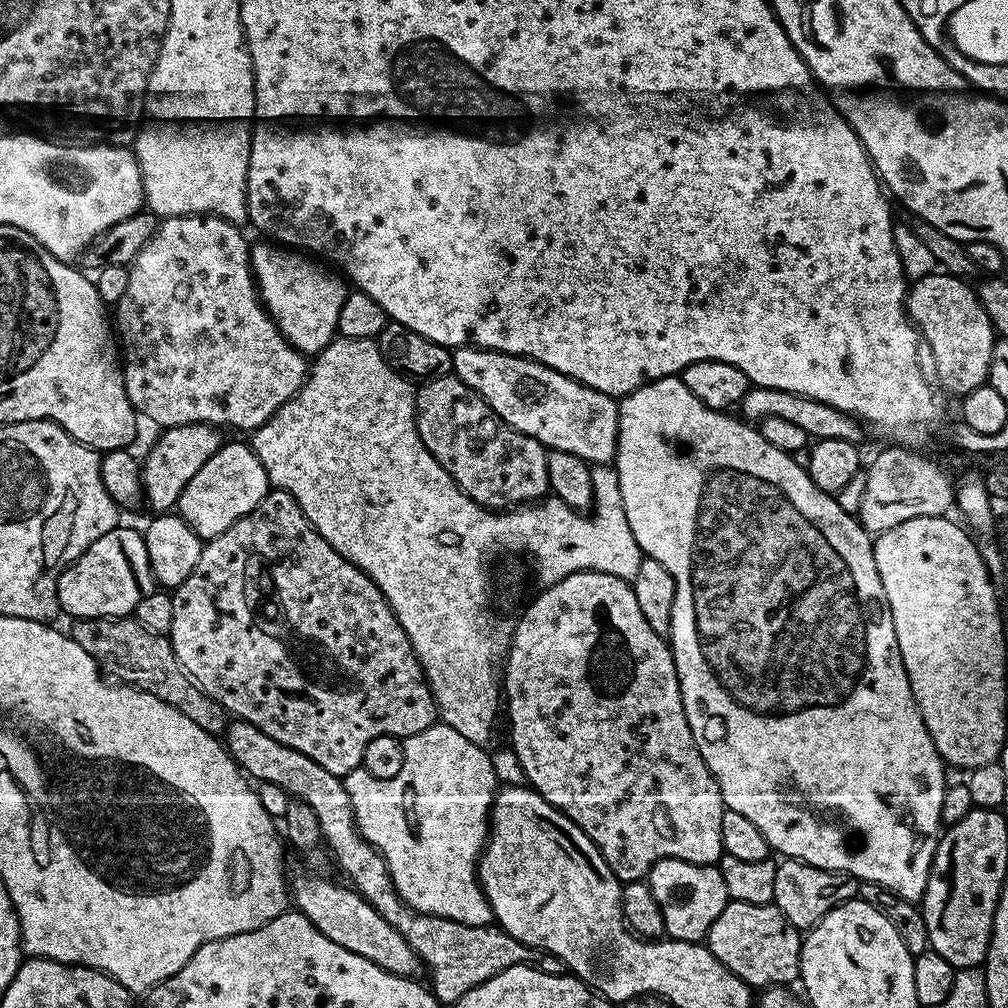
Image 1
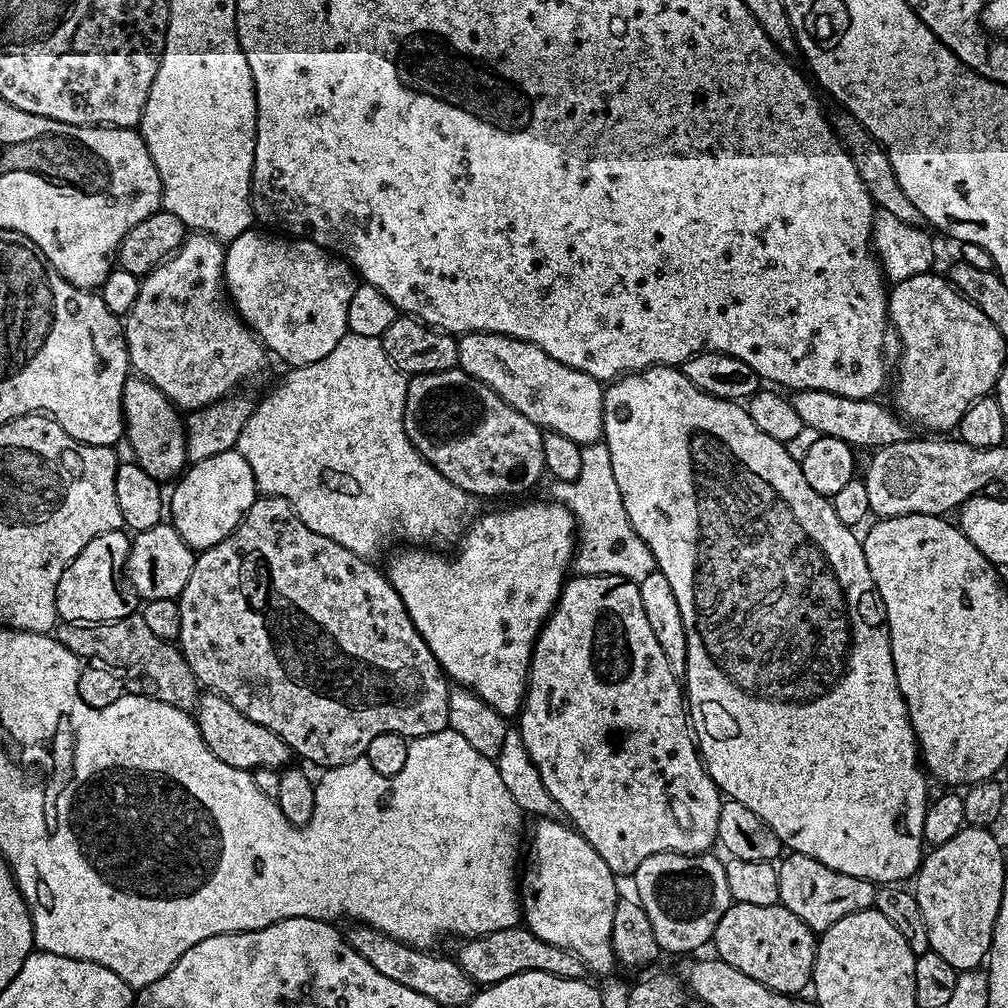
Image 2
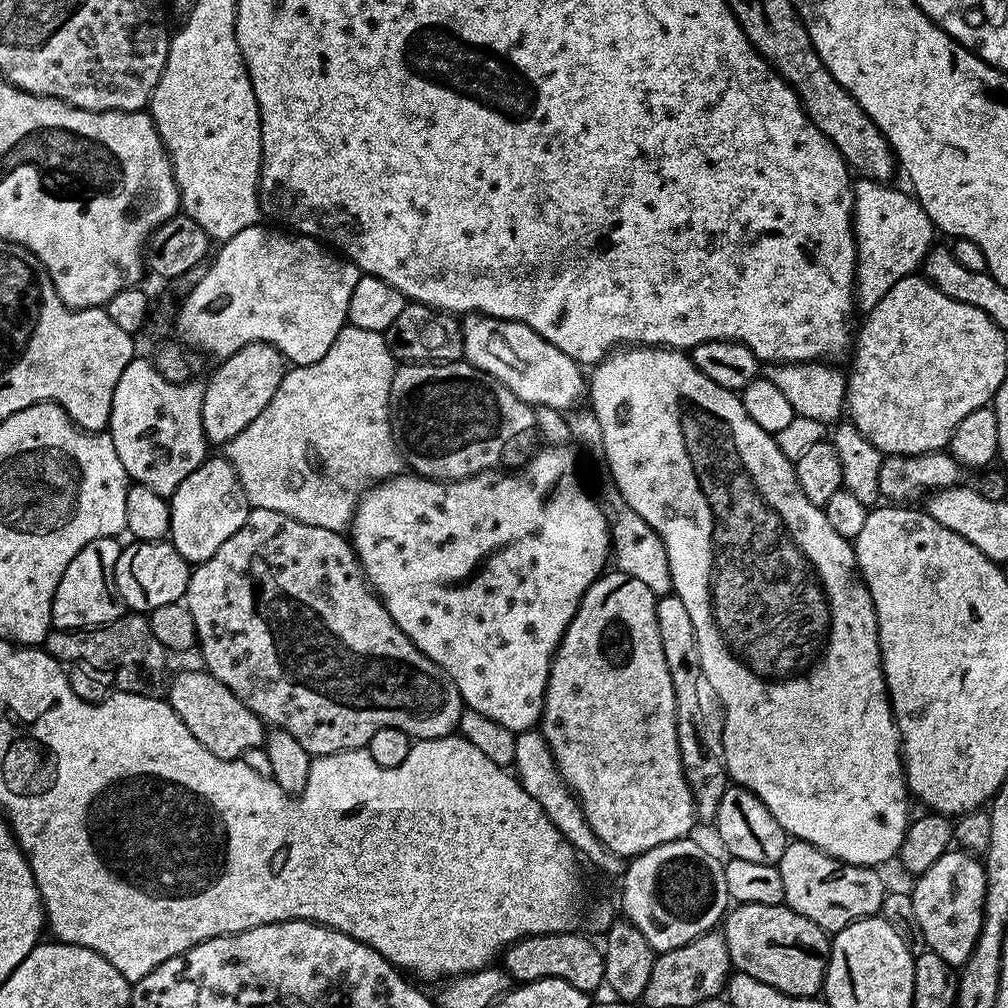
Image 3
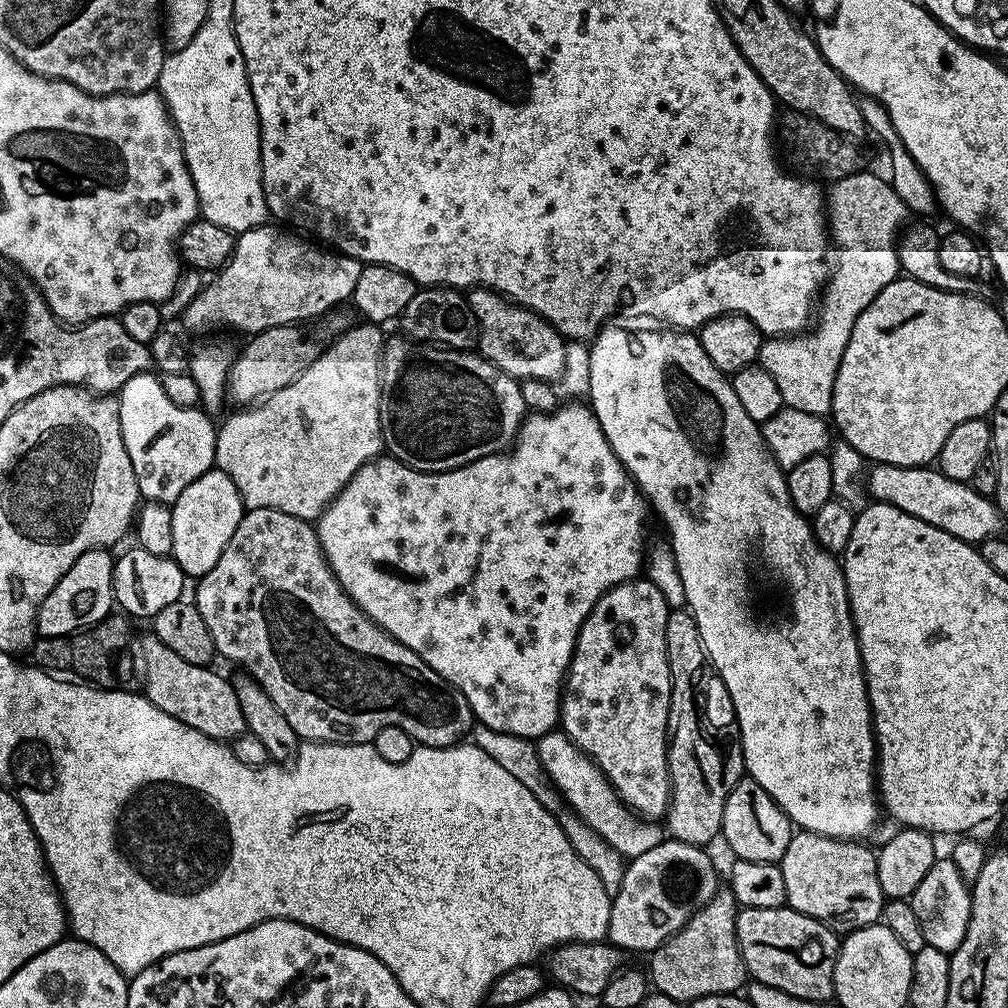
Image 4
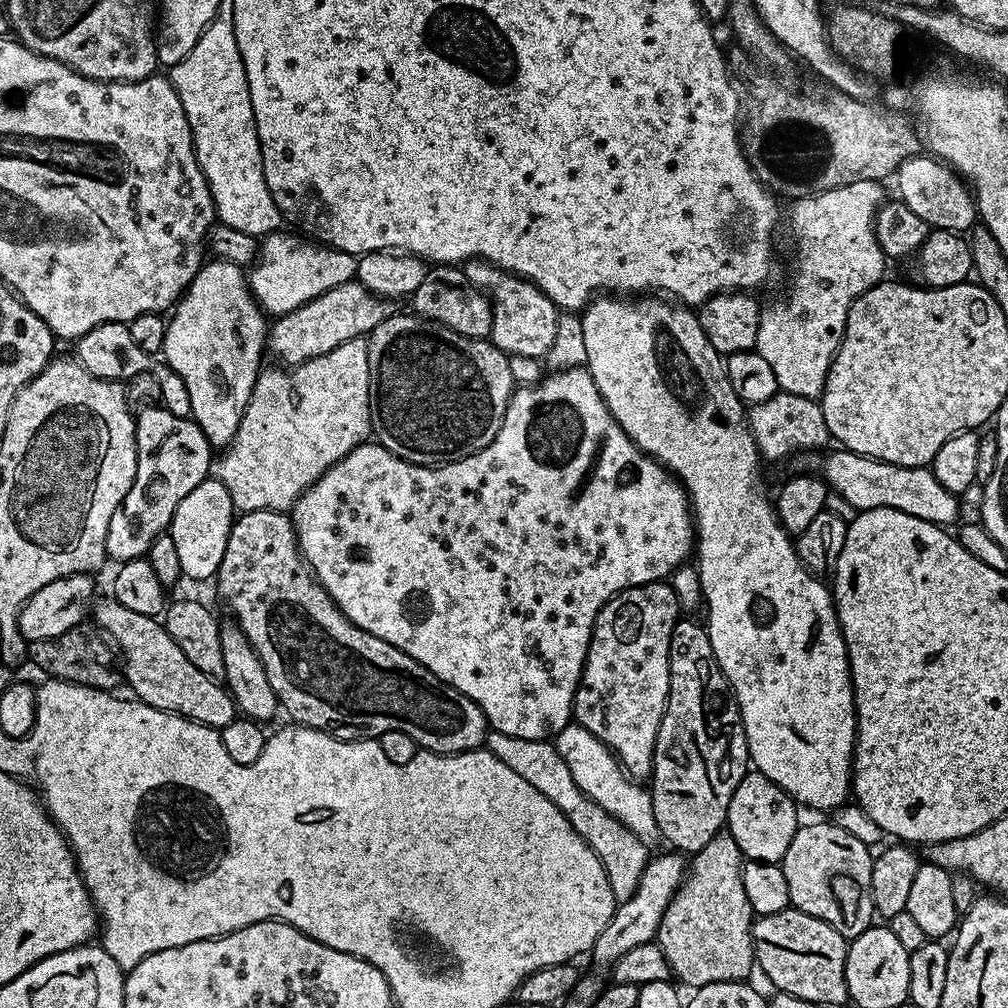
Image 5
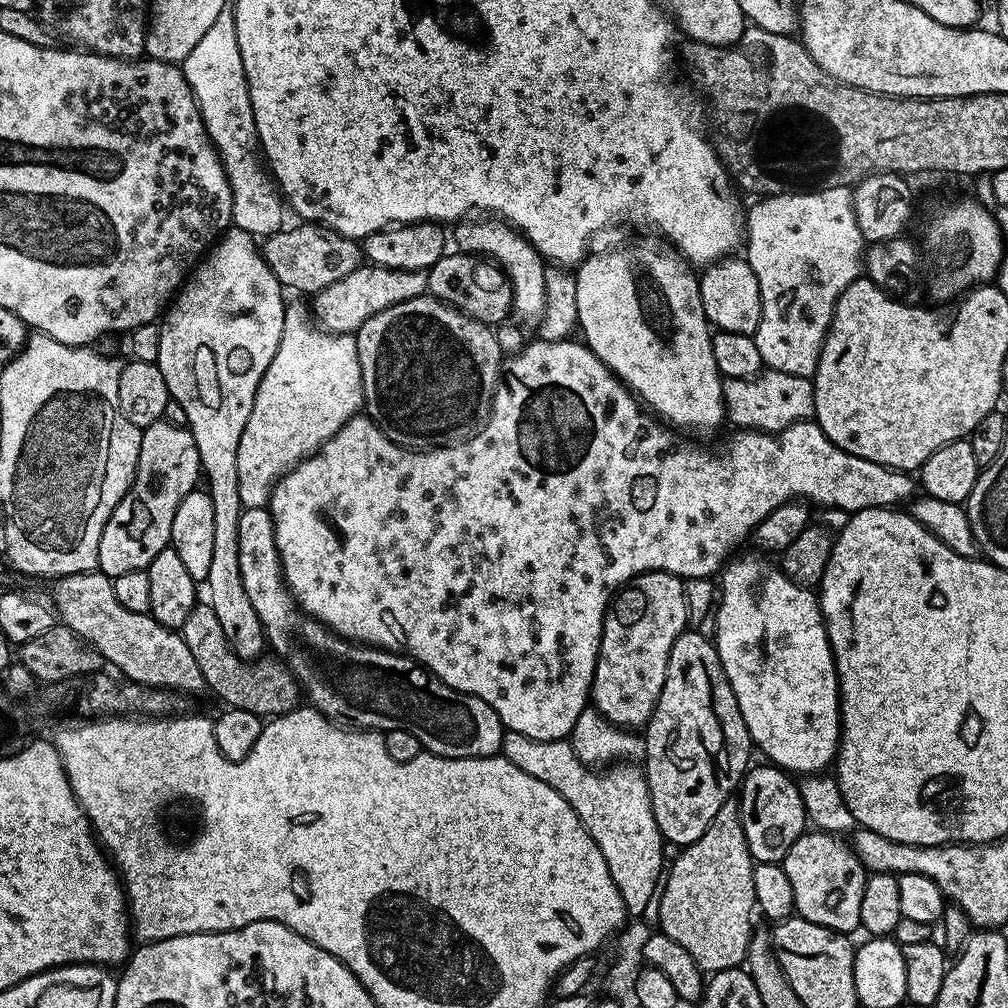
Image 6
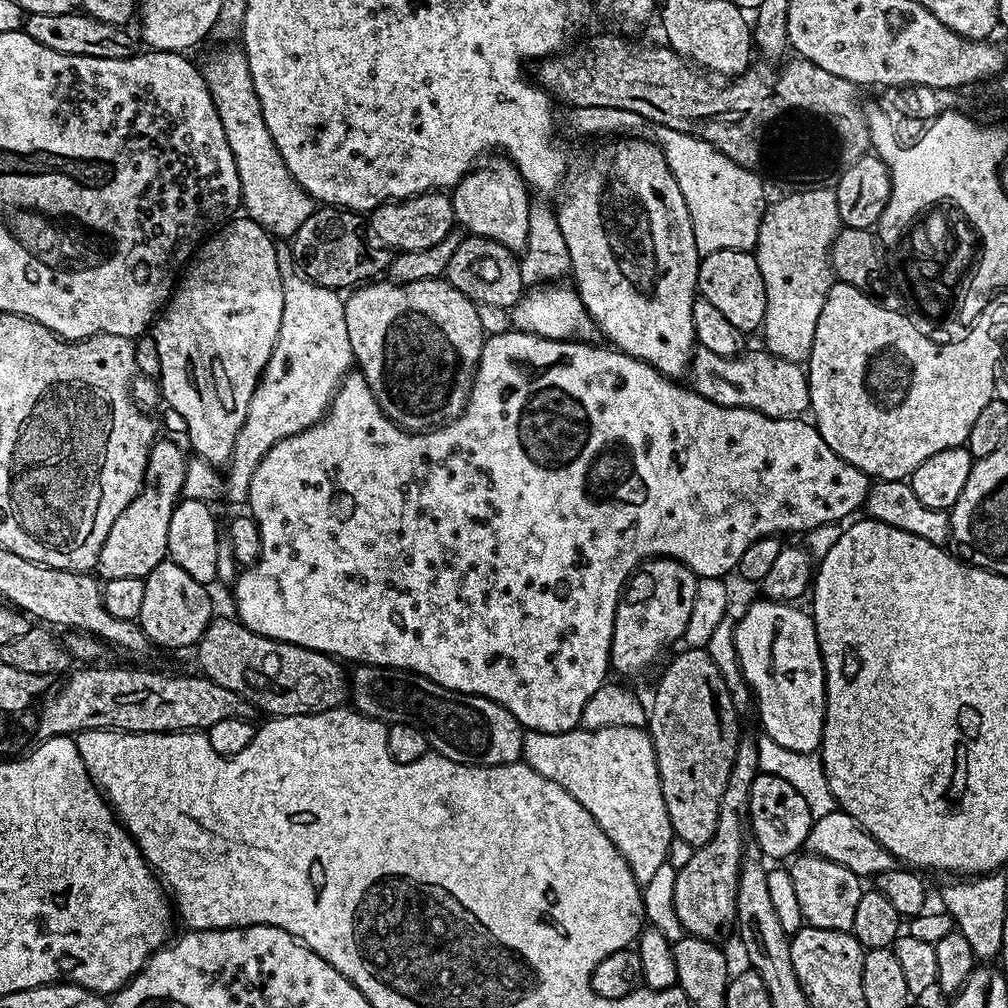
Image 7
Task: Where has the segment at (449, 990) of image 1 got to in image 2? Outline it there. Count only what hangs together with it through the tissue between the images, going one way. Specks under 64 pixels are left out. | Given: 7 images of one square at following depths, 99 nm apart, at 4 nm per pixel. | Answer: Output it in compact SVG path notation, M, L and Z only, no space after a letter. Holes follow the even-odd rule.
M205 691L197 699L194 719L206 746L210 746L212 753L222 758L226 766L249 770L253 768L280 770L291 761L288 759L293 759L292 749L286 746L286 742L282 742L282 738L278 738L278 734L274 734L274 730L266 730L266 726L250 722L250 718L246 718L242 710L234 710L234 706L230 706L230 702L226 702L226 698L222 698L217 692ZM527 926L494 930L485 936L465 939L461 944L464 945L454 952L454 959L460 965L460 969L478 986L497 984L523 972L545 972L571 980L582 980L586 976L584 964L573 952L562 950L562 946L554 946L538 938Z

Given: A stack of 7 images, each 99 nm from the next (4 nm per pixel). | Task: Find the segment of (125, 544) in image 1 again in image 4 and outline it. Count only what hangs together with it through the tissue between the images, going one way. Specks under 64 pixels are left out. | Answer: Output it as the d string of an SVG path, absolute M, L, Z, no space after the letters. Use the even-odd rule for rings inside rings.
M91 548L46 594L42 606L36 615L36 631L40 636L68 636L71 632L79 632L81 628L91 628L102 621L113 611L112 569L114 556L107 548Z

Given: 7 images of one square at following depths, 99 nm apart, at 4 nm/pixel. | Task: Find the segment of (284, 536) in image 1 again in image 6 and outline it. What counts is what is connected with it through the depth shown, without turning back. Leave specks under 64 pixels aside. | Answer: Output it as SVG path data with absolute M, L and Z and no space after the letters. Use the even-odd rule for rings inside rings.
M267 507L245 508L238 518L238 566L242 569L242 586L246 586L246 598L264 627L264 638L269 649L289 668L301 686L303 695L311 707L316 708L327 720L337 726L357 730L375 730L381 734L390 730L410 730L418 738L425 753L446 758L482 758L495 756L504 746L504 723L482 698L446 686L427 668L398 652L385 652L367 644L346 640L332 632L321 620L313 620L297 604L284 582L278 546L274 538L272 513Z

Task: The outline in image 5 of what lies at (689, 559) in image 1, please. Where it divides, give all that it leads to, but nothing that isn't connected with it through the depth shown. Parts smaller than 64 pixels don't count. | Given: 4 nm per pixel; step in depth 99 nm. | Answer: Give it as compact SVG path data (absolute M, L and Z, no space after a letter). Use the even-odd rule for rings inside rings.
M596 298L583 309L580 320L586 342L586 367L618 426L622 426L622 430L636 443L641 452L667 468L684 485L688 494L694 517L694 567L702 584L703 607L708 607L706 627L716 660L714 664L716 668L720 667L724 671L724 676L736 695L736 704L740 707L740 720L744 723L744 740L748 743L748 756L752 759L751 767L787 792L797 805L804 807L805 804L808 808L831 813L849 799L853 773L852 757L856 751L856 707L852 671L844 635L836 617L836 601L832 598L832 589L821 577L813 576L805 568L796 553L793 537L780 525L773 497L770 492L768 496L767 490L764 489L764 476L760 473L762 457L748 425L746 405L740 401L738 394L734 394L725 357L716 352L714 346L710 346L710 338L706 338L706 330L702 330L699 315L691 307L681 306L664 298L648 299L652 298Z

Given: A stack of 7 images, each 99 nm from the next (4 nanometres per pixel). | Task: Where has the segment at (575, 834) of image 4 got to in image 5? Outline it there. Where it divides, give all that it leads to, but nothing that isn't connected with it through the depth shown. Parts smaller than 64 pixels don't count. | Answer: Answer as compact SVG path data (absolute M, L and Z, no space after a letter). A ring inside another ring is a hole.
M489 731L486 748L499 760L506 762L506 766L510 766L514 774L526 778L526 782L530 782L530 786L534 786L538 794L546 794L546 798L550 798L550 802L554 802L554 806L558 806L558 810L566 814L570 826L574 826L574 830L578 830L578 834L588 843L590 850L598 854L617 905L625 904L627 900L634 898L634 890L638 890L638 882L650 859L649 845L642 843L631 828L626 828L622 822L618 822L618 818L602 810L602 806L598 806L589 796L582 794L582 790L578 790L578 782L570 778L570 769L566 762L562 762L555 743L514 738L510 734Z

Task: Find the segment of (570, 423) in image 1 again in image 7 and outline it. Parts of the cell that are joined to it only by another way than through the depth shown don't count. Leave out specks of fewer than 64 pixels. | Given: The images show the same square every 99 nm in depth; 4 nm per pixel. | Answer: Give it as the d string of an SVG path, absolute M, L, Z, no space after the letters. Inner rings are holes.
M496 159L500 160L492 160L489 164L481 163L473 167L472 171L467 172L456 187L451 189L456 224L469 236L481 236L494 242L502 242L502 246L520 254L527 244L530 189L511 160Z

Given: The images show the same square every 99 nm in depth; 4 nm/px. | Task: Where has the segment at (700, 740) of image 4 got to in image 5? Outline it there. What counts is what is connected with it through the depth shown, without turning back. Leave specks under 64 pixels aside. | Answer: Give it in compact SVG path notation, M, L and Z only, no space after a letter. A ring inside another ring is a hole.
M687 618L677 620L674 634L670 634L670 690L652 755L650 791L660 835L665 841L668 839L673 844L669 845L680 854L695 854L702 850L702 846L706 846L706 842L710 842L710 838L721 835L728 818L730 798L734 794L738 779L737 773L732 773L731 768L724 764L728 744L708 721L708 708L704 705L704 668L710 668L715 661L707 627L703 623L695 624Z

